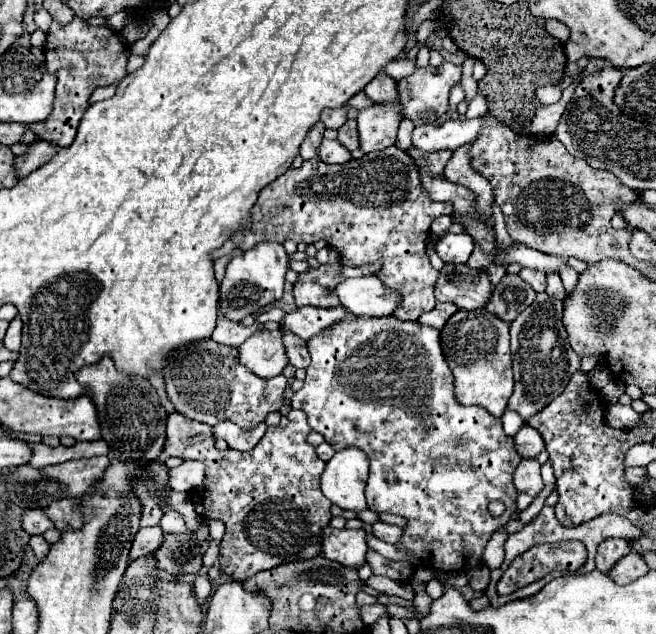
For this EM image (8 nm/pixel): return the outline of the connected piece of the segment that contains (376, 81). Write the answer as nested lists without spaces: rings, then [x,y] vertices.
[[[379,72],[367,86],[365,86],[365,94],[375,102],[375,104],[385,104],[385,102],[395,102],[397,96],[397,88],[395,88],[395,80],[391,76],[387,76],[385,72]]]

